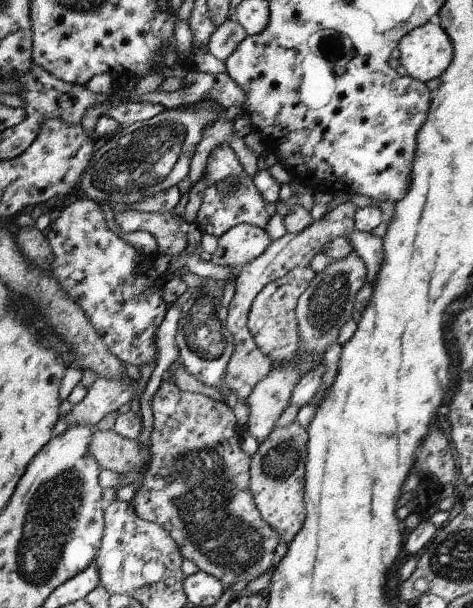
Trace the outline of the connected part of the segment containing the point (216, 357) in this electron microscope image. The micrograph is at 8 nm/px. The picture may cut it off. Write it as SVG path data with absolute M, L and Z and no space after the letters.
M202 278L202 285L192 289L192 296L186 306L180 321L178 321L178 333L176 333L176 345L179 348L180 362L188 373L196 376L196 379L208 387L219 391L223 403L237 414L238 425L247 425L250 409L246 405L246 399L240 399L236 391L228 389L224 385L224 375L229 361L234 353L235 340L227 329L226 305L222 305L223 290L221 281Z

